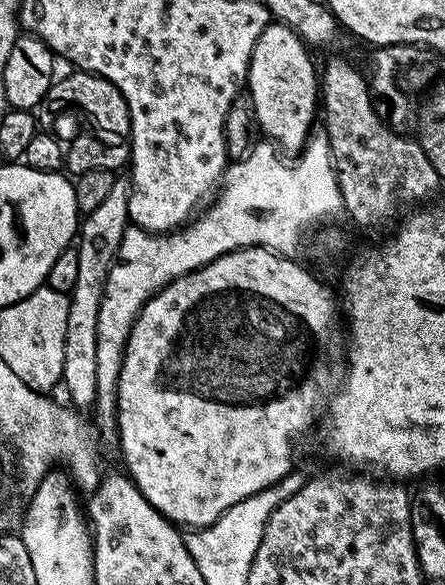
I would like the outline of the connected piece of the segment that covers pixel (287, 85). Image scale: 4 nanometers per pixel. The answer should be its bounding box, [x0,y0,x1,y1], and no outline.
[248,21,320,153]

